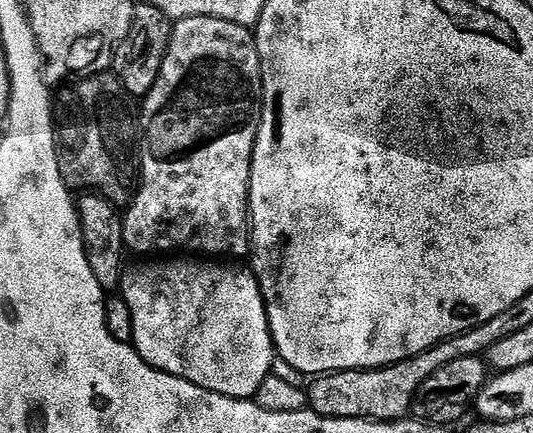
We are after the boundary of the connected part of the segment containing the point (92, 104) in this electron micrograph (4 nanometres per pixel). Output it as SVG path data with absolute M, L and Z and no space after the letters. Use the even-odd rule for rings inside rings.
M92 74L62 85L61 95L56 95L53 103L53 125L57 136L57 159L65 183L74 191L96 188L118 207L125 208L135 193L133 185L139 174L139 110L133 95L127 92L116 74Z

